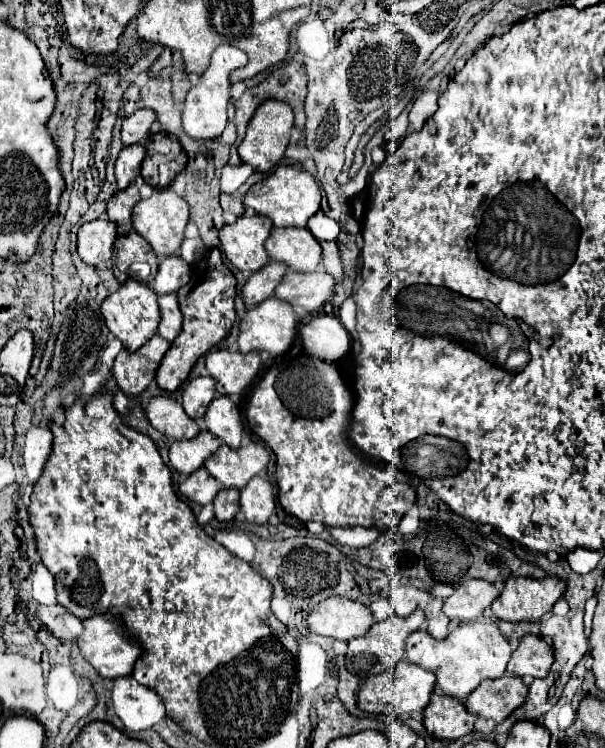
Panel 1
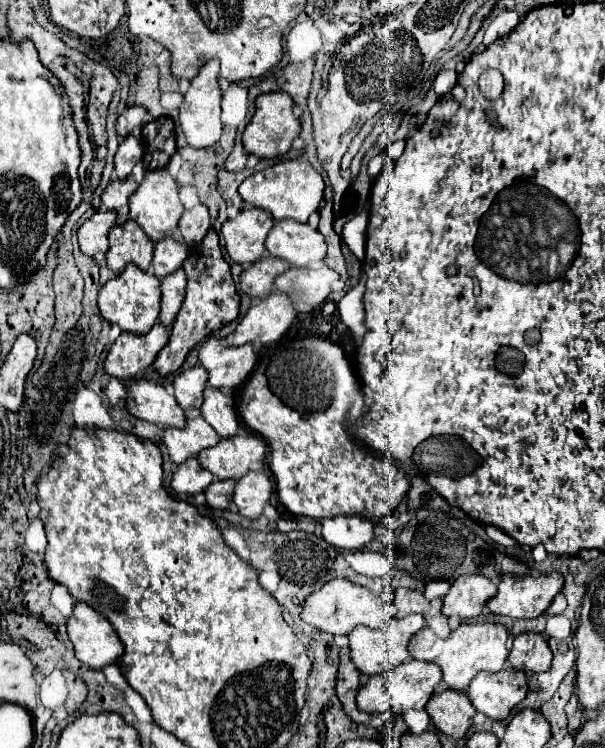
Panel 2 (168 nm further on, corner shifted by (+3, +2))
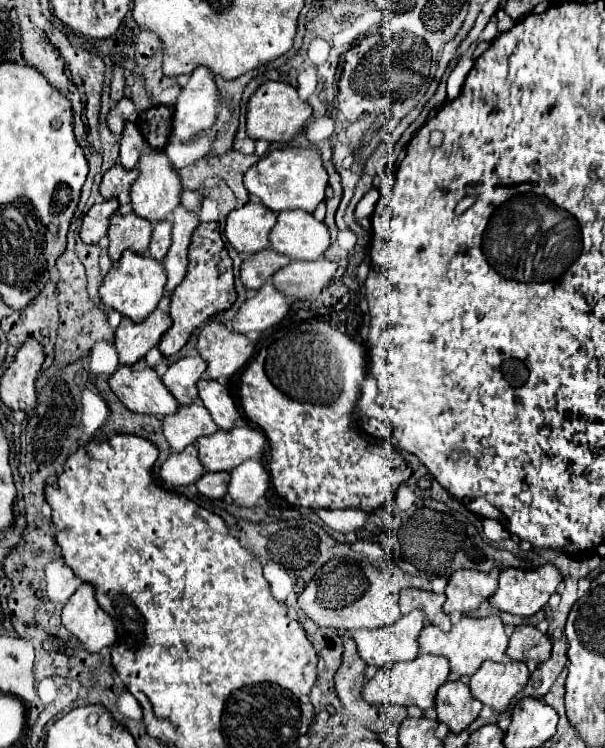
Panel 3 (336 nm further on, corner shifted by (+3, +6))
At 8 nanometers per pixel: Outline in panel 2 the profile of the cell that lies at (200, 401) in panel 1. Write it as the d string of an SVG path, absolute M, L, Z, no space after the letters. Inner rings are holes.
M202 366L184 370L174 378L172 382L174 396L182 410L192 412L202 406L202 392L206 388L206 380L208 380L208 372Z

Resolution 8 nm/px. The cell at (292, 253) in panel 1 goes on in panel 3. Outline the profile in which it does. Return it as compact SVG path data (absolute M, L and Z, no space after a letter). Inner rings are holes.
M286 210L278 214L278 222L270 232L270 246L280 252L290 256L292 260L318 260L330 244L330 234L324 222L318 222L312 214L304 210Z

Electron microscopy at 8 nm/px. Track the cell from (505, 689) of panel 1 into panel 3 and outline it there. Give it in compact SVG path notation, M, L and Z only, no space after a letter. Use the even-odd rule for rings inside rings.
M484 662L470 680L470 690L476 700L496 712L504 712L510 700L522 692L528 682L528 668L524 662Z

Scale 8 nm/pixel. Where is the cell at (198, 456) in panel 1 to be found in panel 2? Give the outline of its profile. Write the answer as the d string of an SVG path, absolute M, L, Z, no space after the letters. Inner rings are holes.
M190 418L186 426L180 428L166 428L164 430L164 444L170 452L172 462L182 464L190 456L196 456L200 450L216 446L220 436L214 432L214 428L202 418Z

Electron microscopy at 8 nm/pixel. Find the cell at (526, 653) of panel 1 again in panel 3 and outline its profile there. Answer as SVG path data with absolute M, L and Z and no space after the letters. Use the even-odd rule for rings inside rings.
M516 626L514 634L510 636L510 646L506 656L516 662L544 662L550 658L552 640L548 634L542 634L536 626Z

